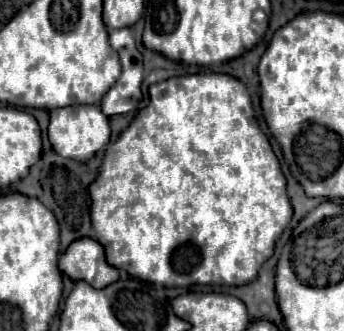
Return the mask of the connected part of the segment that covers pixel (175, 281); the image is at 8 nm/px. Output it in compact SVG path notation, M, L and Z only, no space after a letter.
M195 73L183 77L171 77L149 87L149 105L143 107L131 125L119 135L115 143L107 145L97 179L89 185L91 195L91 225L95 239L103 245L107 261L127 271L129 275L159 283L165 287L189 287L189 285L245 285L257 277L259 267L273 255L275 241L291 221L291 203L285 191L285 177L279 167L269 139L259 129L251 97L247 87L233 75L225 73Z

